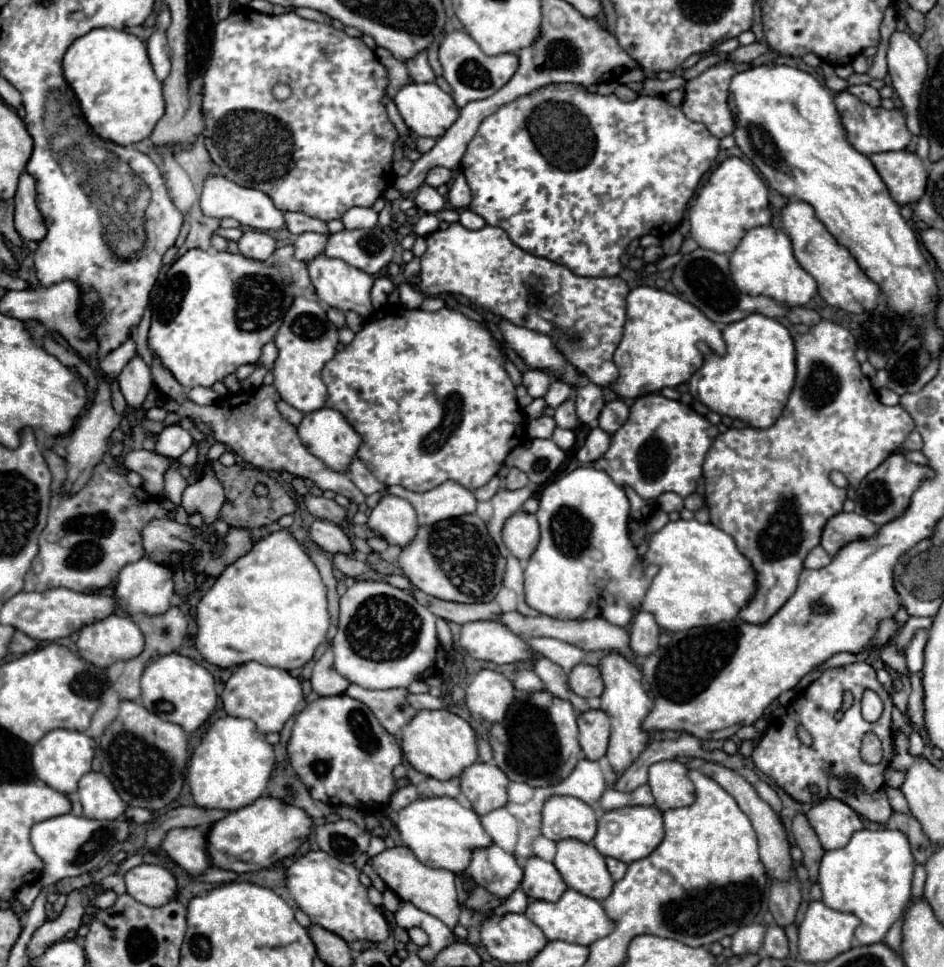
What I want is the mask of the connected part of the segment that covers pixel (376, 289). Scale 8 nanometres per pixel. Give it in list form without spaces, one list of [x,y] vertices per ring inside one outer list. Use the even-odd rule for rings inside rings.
[[[378,277],[376,281],[374,281],[374,287],[372,287],[372,305],[376,307],[376,309],[380,309],[382,305],[386,305],[388,303],[388,295],[394,291],[396,287],[394,287],[394,283],[388,279],[388,277]]]

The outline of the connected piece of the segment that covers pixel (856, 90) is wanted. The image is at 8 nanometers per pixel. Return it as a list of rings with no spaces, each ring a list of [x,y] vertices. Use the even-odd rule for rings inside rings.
[[[850,85],[846,91],[850,91],[852,95],[856,95],[856,97],[860,97],[864,103],[868,103],[868,105],[880,105],[880,95],[878,95],[878,91],[874,89],[874,87],[870,87],[870,85]]]

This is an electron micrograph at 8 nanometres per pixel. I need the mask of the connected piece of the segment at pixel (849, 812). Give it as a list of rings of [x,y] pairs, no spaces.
[[[834,797],[812,805],[806,817],[824,849],[840,849],[848,845],[852,833],[864,829],[860,815]]]

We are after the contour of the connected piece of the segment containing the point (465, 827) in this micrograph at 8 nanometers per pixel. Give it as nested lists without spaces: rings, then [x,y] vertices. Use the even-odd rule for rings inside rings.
[[[452,797],[416,799],[398,811],[396,827],[406,847],[410,847],[424,865],[448,869],[456,875],[462,875],[468,869],[468,861],[472,861],[472,849],[484,849],[484,845],[492,845],[492,839],[480,825],[478,813]]]

